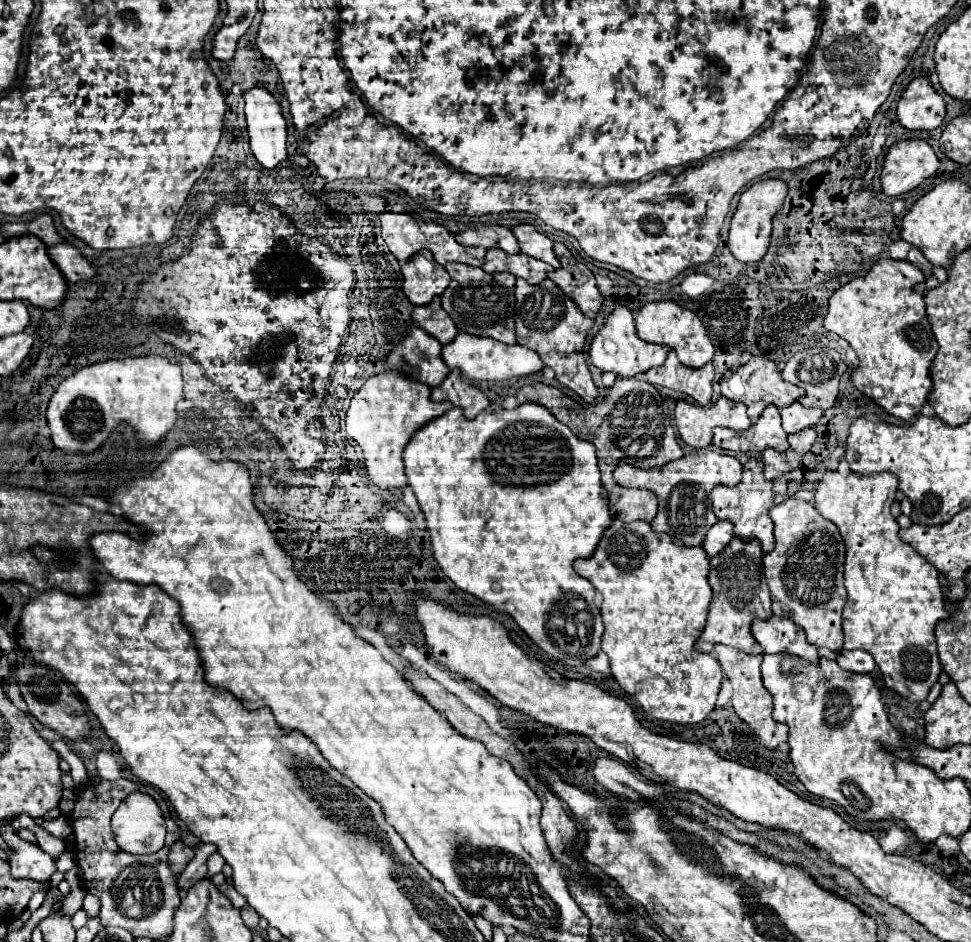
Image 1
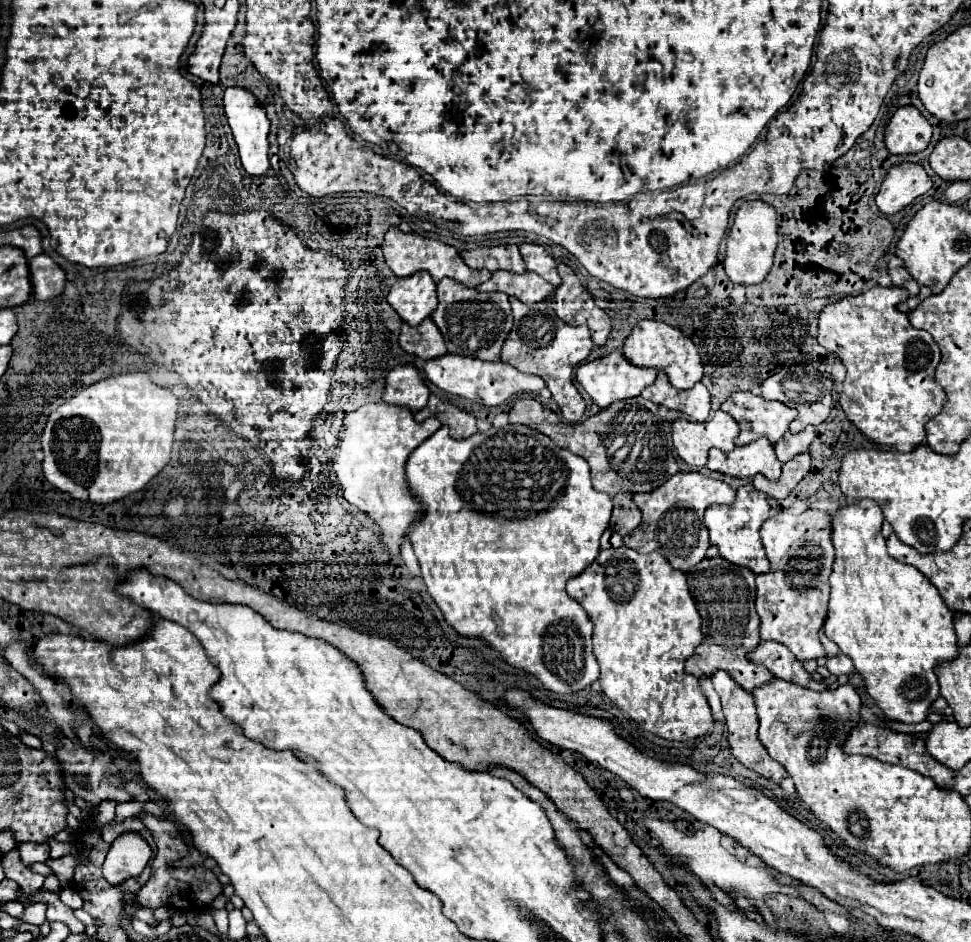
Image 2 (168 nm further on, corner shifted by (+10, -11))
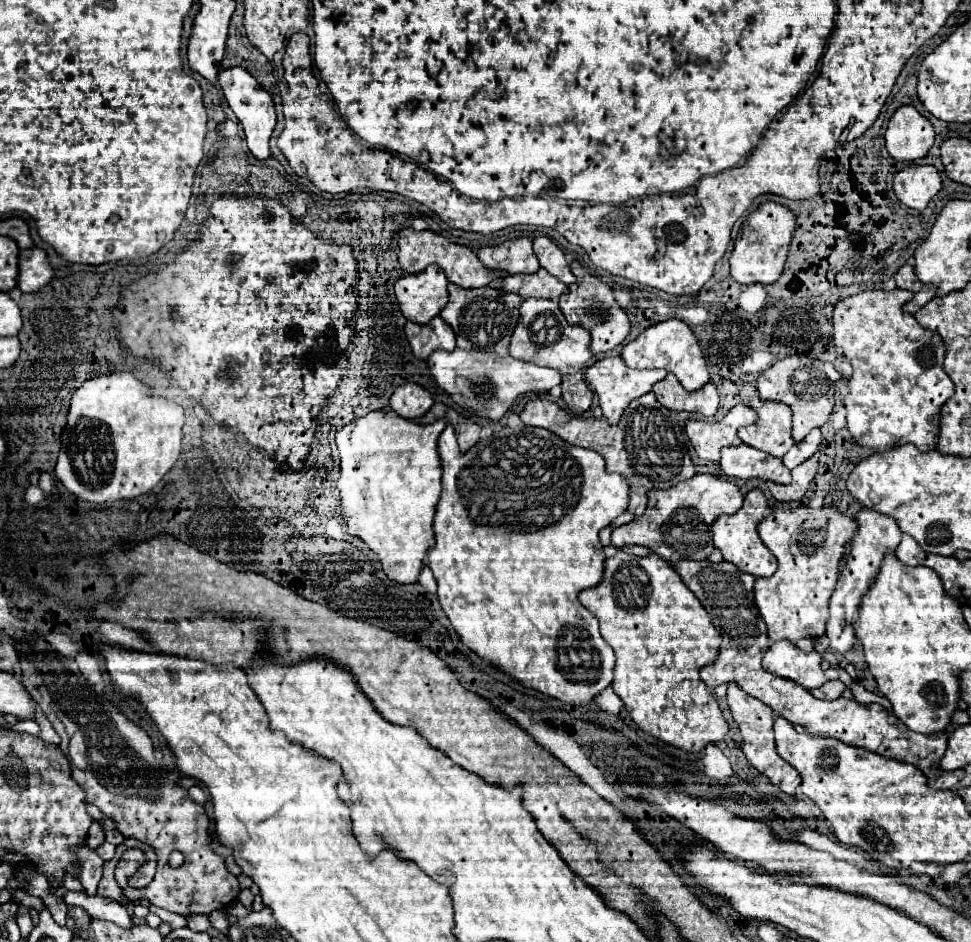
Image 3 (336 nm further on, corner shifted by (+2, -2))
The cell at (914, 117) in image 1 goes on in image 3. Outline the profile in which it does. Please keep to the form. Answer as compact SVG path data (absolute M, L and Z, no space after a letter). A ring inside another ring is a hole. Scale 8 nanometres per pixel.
M912 105L900 107L886 129L886 149L898 161L916 161L934 145L934 125Z

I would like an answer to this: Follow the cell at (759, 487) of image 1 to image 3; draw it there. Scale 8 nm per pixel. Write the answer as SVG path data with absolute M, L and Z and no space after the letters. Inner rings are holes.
M752 489L752 491L746 493L744 505L740 507L740 511L736 511L734 515L720 515L712 523L714 545L722 551L724 559L738 565L742 571L752 573L754 577L768 577L768 575L772 575L776 571L776 559L770 553L770 549L762 543L762 539L758 535L758 523L768 513L770 513L770 507L768 507L766 495L760 489Z

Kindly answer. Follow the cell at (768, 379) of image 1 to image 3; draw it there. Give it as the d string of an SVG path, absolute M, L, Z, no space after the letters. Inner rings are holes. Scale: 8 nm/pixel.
M754 397L746 401L756 413L756 423L742 427L738 431L740 439L756 449L762 449L764 453L770 453L774 457L782 458L788 449L794 445L792 439L792 409L784 403L776 401L764 401L760 397Z

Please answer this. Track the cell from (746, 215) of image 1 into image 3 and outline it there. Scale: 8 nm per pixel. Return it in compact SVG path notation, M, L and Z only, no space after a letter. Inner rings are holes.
M764 201L756 211L750 213L750 217L744 223L742 237L736 239L734 251L730 255L730 275L744 285L774 283L784 271L794 229L796 217L788 207L774 201Z

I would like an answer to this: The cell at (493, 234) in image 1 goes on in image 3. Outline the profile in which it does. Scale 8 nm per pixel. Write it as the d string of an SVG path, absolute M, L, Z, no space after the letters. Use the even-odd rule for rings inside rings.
M518 237L494 247L484 247L478 251L478 259L488 269L504 269L508 273L536 273L540 269L530 237Z

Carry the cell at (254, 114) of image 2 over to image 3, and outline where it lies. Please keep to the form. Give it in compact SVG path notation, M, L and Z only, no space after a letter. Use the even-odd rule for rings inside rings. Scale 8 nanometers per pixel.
M232 67L232 69L222 69L222 75L218 75L218 83L224 91L224 97L230 105L230 109L234 111L234 115L238 117L238 121L242 123L244 127L244 133L246 133L246 141L248 141L248 149L250 153L256 157L256 159L268 159L272 153L270 153L270 147L268 147L268 141L270 141L270 135L274 131L274 125L276 125L276 111L274 111L274 103L272 103L272 97L260 87L260 83L242 67Z

